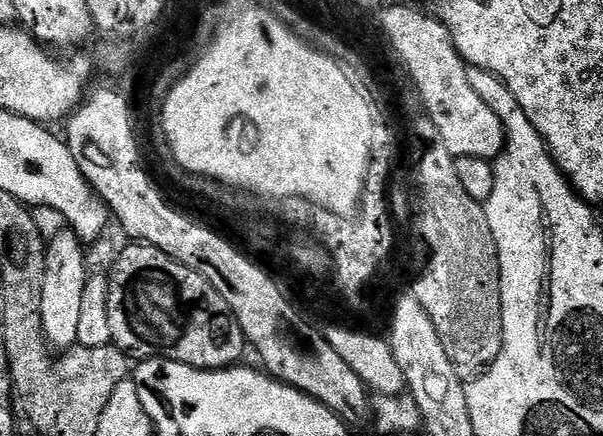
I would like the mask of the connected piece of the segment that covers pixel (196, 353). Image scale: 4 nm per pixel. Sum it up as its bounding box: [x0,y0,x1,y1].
[109,244,249,370]

